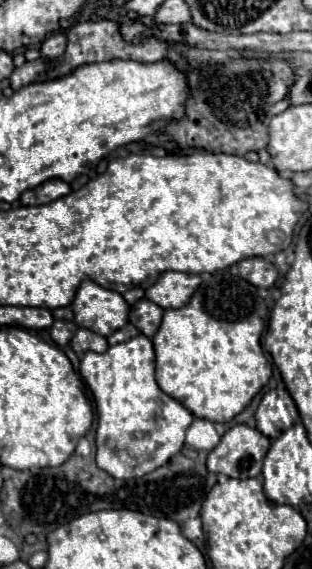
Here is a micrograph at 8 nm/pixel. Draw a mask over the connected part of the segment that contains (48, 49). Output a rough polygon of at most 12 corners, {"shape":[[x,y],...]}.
{"shape":[[54,33],[40,45],[42,57],[60,57],[66,49],[64,33]]}

